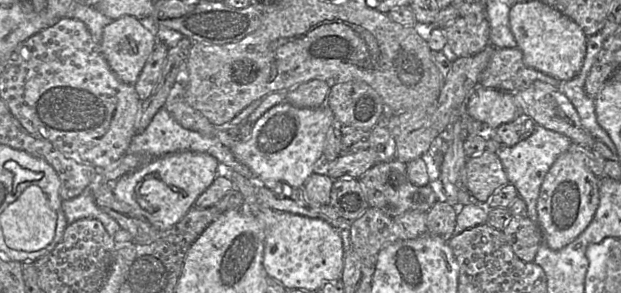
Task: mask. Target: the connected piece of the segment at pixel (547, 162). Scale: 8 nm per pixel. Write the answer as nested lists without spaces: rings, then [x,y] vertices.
[[[536,125],[533,133],[526,139],[511,147],[502,145],[496,151],[509,183],[516,188],[518,196],[524,200],[527,207],[526,216],[533,223],[538,223],[537,200],[544,177],[556,159],[567,152],[572,143],[565,135]]]

